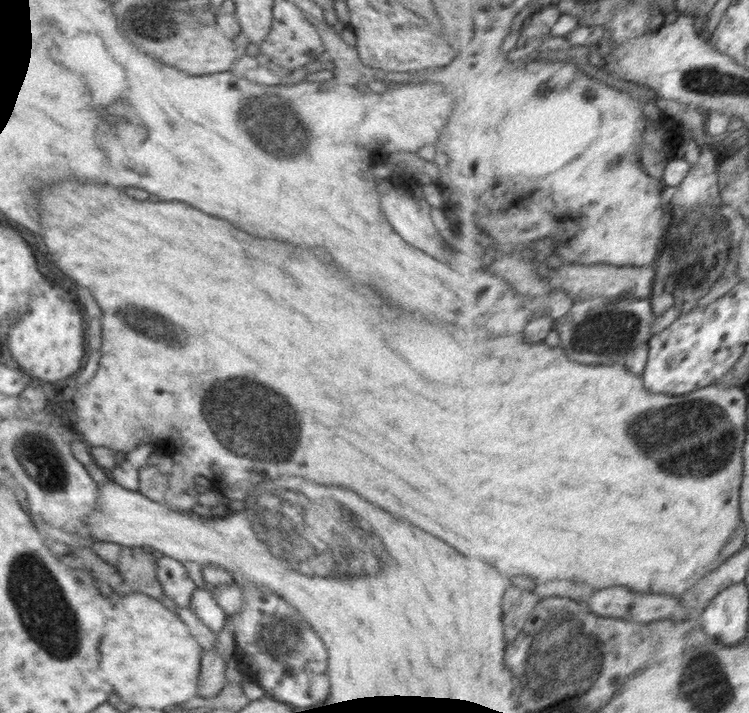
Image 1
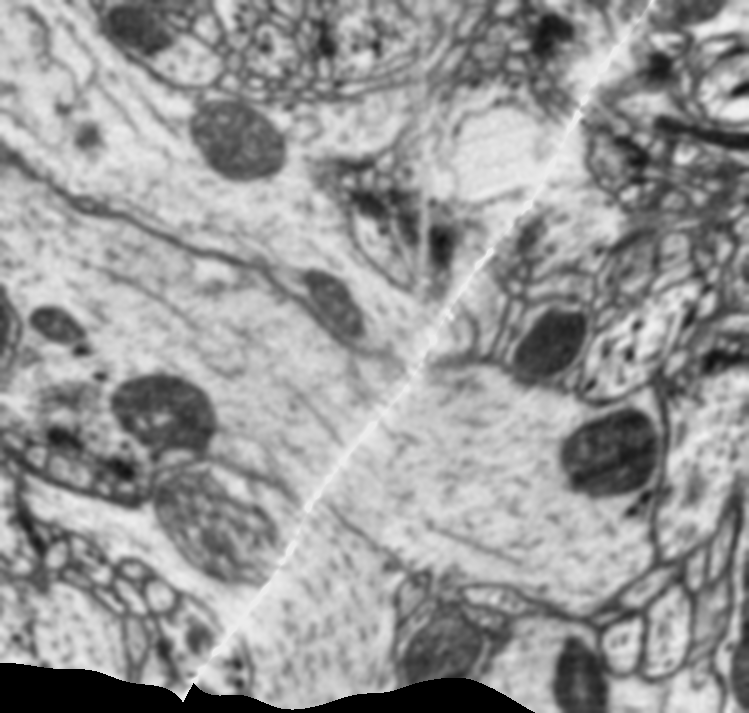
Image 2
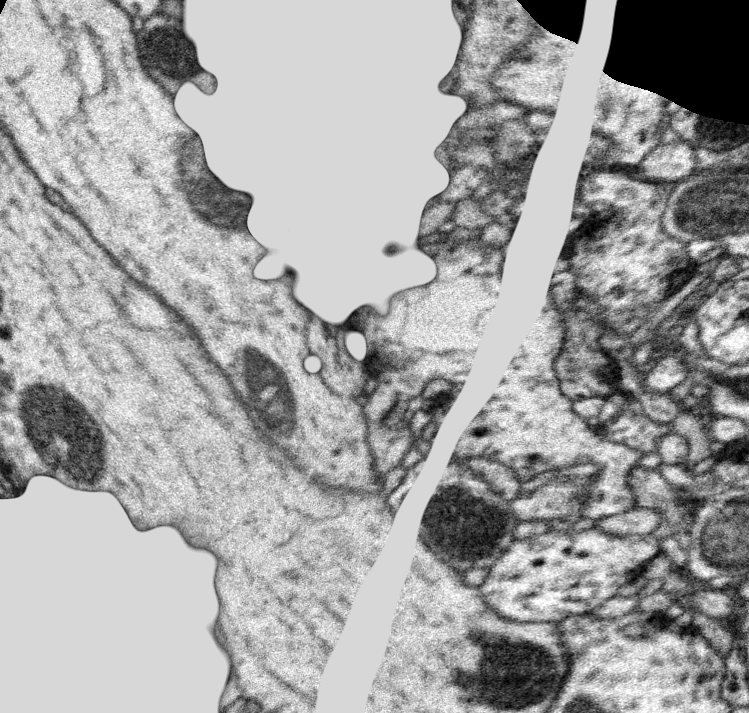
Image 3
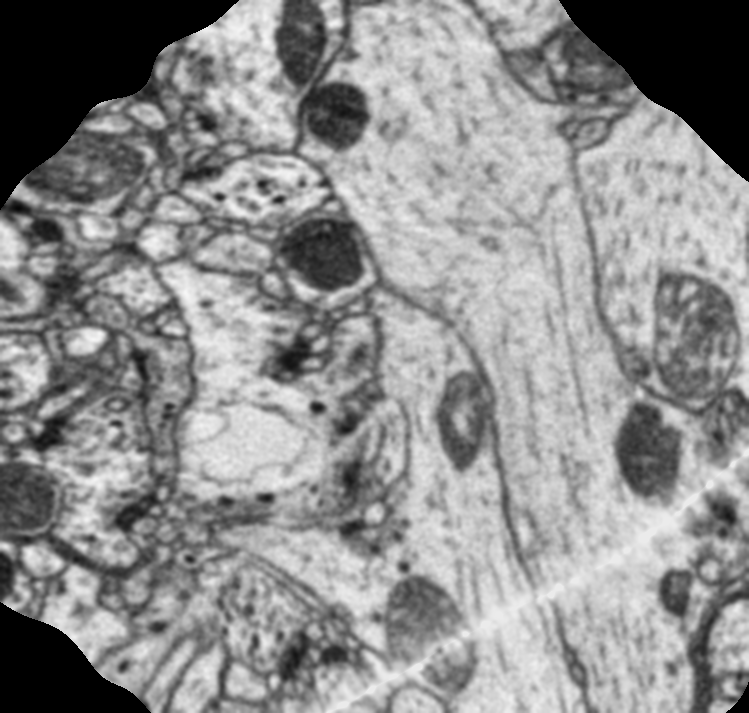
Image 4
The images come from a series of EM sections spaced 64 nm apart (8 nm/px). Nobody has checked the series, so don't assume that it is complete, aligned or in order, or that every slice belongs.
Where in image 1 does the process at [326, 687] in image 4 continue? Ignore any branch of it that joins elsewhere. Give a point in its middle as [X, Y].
[294, 42]

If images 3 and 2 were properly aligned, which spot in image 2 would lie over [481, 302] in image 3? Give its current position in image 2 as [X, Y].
[523, 129]

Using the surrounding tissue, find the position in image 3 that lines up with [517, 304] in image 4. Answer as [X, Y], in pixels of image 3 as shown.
[252, 528]

